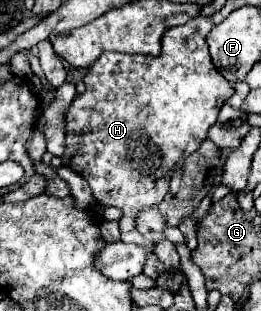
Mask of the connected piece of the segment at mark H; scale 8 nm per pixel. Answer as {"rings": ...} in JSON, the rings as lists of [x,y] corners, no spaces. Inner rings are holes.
{"rings":[[[197,16],[183,26],[165,30],[161,38],[163,48],[157,58],[147,58],[143,54],[103,52],[83,76],[85,92],[71,102],[65,114],[65,154],[69,158],[63,158],[63,166],[81,174],[101,204],[117,206],[123,212],[119,220],[123,242],[153,248],[153,244],[149,244],[135,228],[139,212],[163,200],[169,190],[169,176],[173,174],[173,168],[177,168],[185,156],[199,148],[207,136],[207,130],[215,124],[223,102],[233,94],[233,86],[229,86],[229,82],[213,68],[207,50],[205,36],[213,26],[215,24],[209,16]]]}

